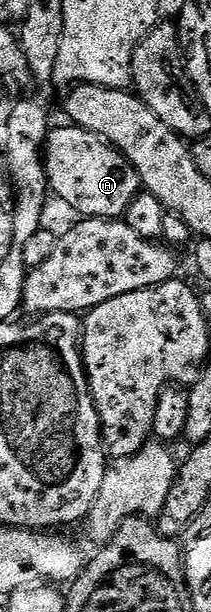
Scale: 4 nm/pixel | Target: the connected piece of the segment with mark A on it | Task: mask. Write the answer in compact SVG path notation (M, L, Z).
M55 126L44 150L49 190L59 195L79 216L87 219L122 219L143 190L134 166L106 139L83 127Z

